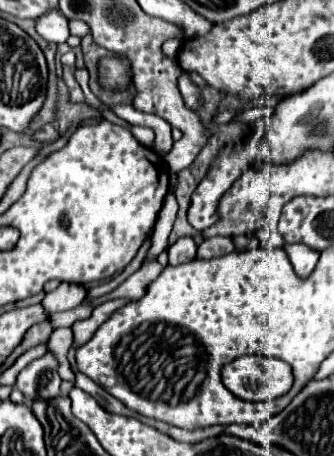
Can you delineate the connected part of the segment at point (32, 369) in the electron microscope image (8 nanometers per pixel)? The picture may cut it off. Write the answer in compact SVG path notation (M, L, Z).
M46 352L42 358L30 362L20 374L16 386L24 392L26 404L34 400L48 400L60 394L62 378L58 374L58 360L52 352Z

